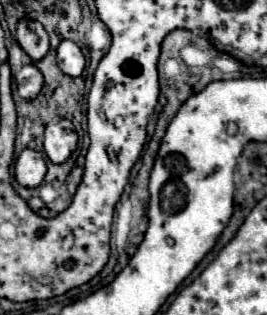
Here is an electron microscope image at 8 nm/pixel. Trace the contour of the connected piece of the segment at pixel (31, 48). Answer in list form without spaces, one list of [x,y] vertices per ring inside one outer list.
[[[22,18],[18,22],[18,30],[16,30],[16,40],[22,46],[22,50],[36,62],[40,58],[46,56],[50,42],[48,42],[48,34],[44,30],[44,26],[36,20],[26,20]]]

